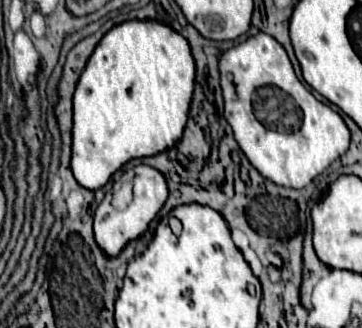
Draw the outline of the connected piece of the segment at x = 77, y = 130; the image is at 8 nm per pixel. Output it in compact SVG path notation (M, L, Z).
M154 19L114 25L96 45L74 93L72 171L76 181L96 191L124 163L172 149L188 121L194 79L196 63L188 39L178 31Z

